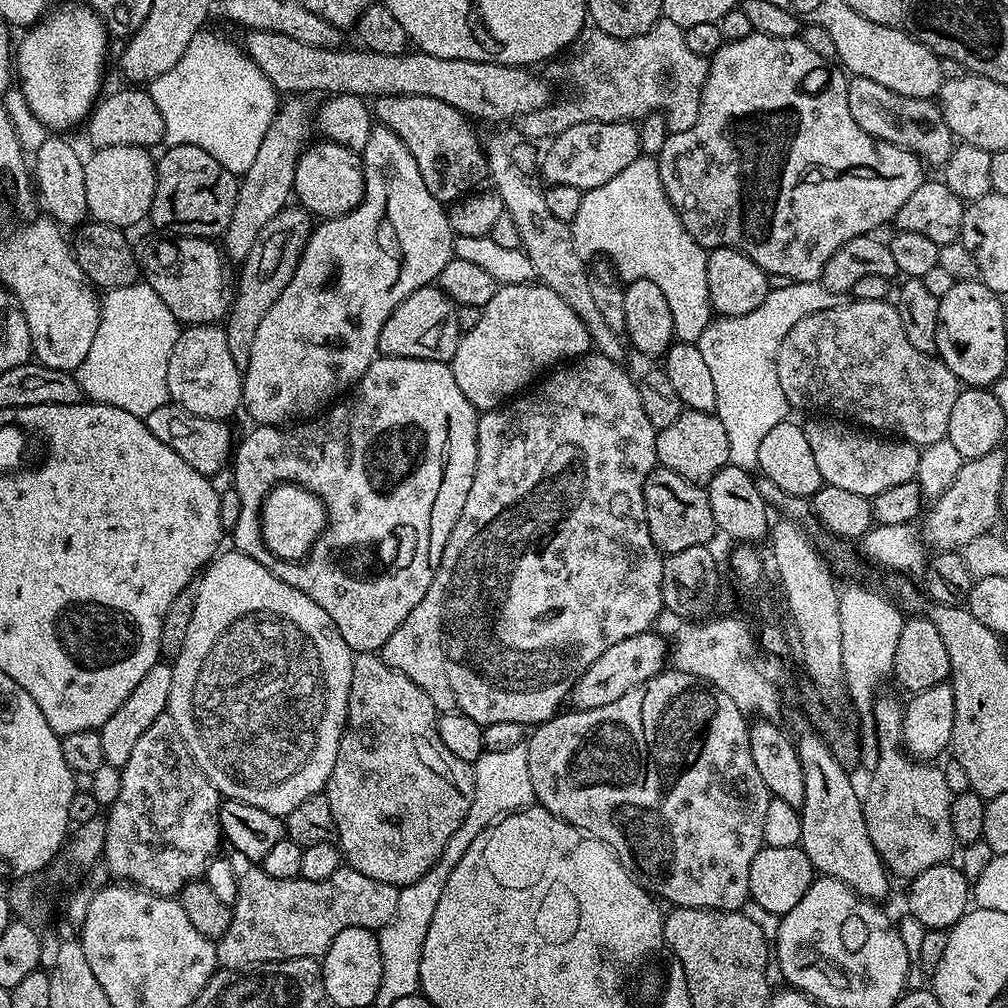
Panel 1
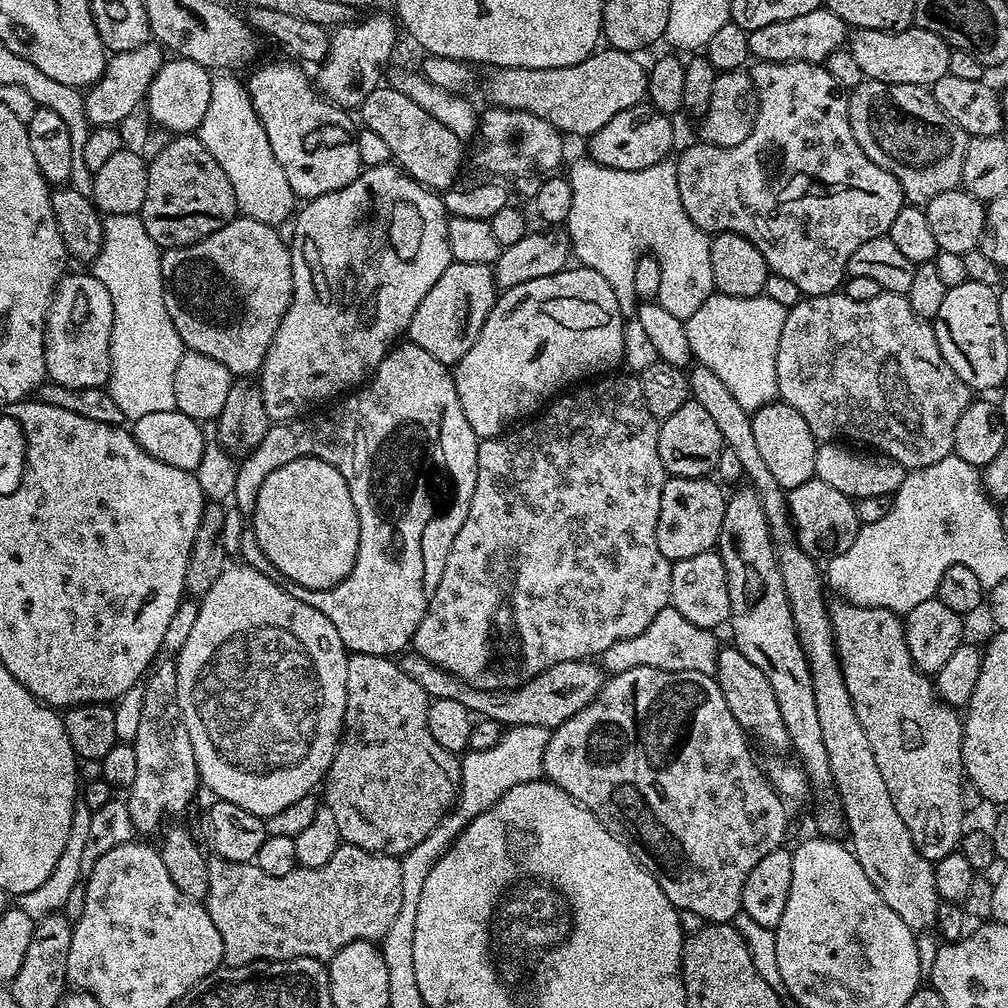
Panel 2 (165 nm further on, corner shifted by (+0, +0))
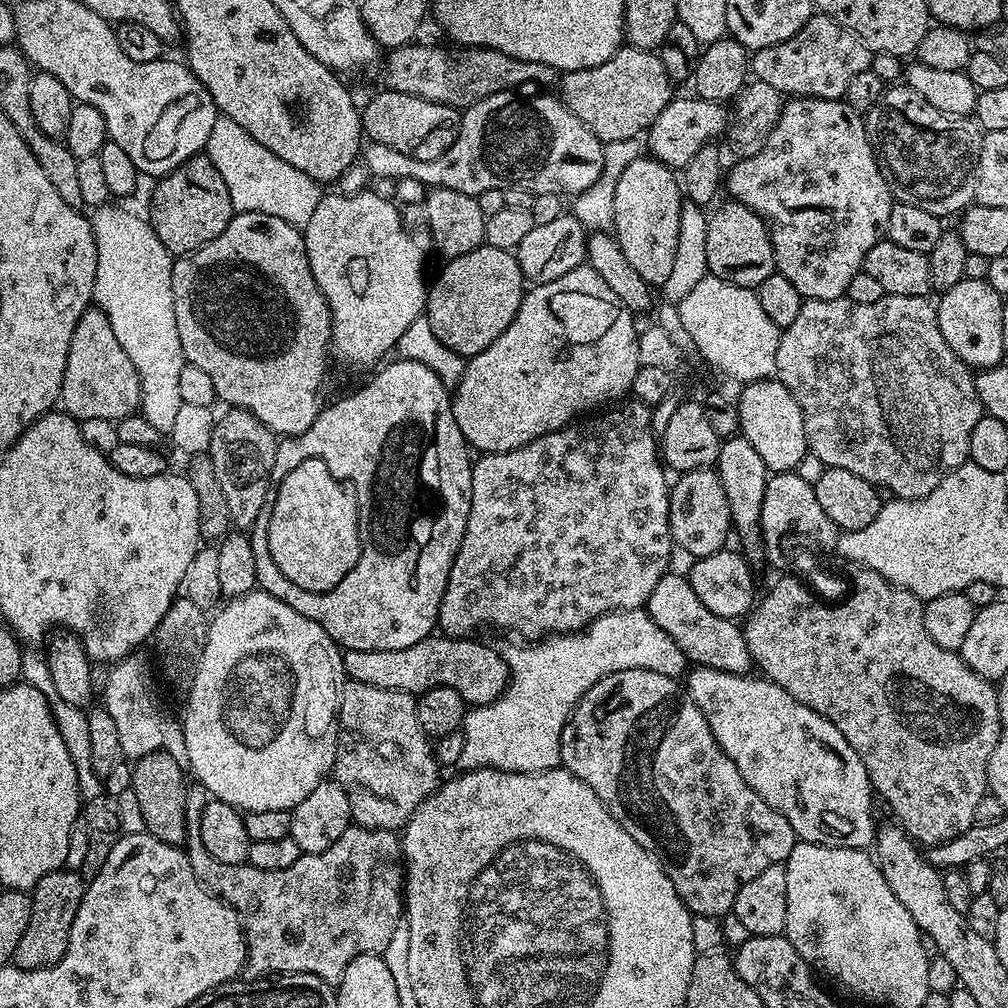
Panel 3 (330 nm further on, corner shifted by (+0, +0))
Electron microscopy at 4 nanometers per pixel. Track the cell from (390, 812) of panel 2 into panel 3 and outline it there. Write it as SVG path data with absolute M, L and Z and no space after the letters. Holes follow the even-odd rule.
M348 680L344 689L340 691L340 711L338 713L338 731L334 737L336 742L336 766L334 769L334 779L340 783L346 790L346 798L350 798L350 814L352 815L352 824L361 824L364 828L377 828L378 830L390 830L396 832L403 829L404 825L418 810L418 806L429 796L431 792L436 791L441 783L442 772L441 765L436 762L433 741L422 730L418 722L416 713L416 696L410 692L399 692L398 690L382 690L378 686L366 686L366 682L354 682Z

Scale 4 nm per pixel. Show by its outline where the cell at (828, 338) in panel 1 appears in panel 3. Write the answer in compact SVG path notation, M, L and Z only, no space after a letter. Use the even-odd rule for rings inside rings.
M884 295L878 302L850 302L847 298L839 300L804 300L798 318L790 326L783 329L778 342L776 355L775 379L783 382L786 390L794 394L794 402L802 410L802 422L806 426L809 453L821 460L821 465L829 468L850 470L850 474L858 474L858 478L866 478L866 482L875 484L881 490L889 488L893 497L901 500L917 500L938 482L948 472L954 471L958 466L969 463L968 451L970 450L970 434L974 426L978 426L981 416L985 415L984 408L980 405L978 390L974 379L973 369L950 350L950 342L942 338L942 330L938 326L936 317L936 304L928 296L889 296Z

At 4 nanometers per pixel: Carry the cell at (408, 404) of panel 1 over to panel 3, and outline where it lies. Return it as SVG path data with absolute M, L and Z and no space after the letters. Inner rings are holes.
M393 360L393 364L385 363L375 373L377 376L366 381L357 392L333 404L332 401L325 403L318 418L314 418L302 434L283 437L274 454L273 481L286 478L303 457L308 457L320 459L337 479L351 484L356 492L360 520L360 557L354 568L329 592L311 593L286 578L271 558L267 515L261 514L253 522L248 536L250 550L254 550L257 585L286 602L286 606L298 610L302 618L318 622L344 650L402 650L437 631L442 594L460 549L462 534L466 534L466 518L470 518L474 460L468 457L470 446L464 441L462 430L458 430L458 422L454 422L449 385L441 382L438 374L422 362Z

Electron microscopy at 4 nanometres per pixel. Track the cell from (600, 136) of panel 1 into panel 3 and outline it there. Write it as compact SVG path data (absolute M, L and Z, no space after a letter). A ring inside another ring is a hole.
M692 94L677 95L649 126L646 133L647 151L652 159L661 160L666 167L683 170L686 162L690 162L690 158L694 158L694 154L702 150L702 146L719 141L725 135L729 119L729 109L723 103L702 100Z

